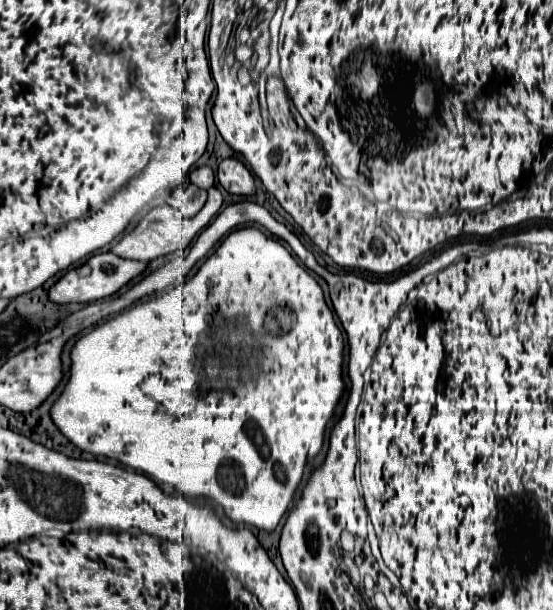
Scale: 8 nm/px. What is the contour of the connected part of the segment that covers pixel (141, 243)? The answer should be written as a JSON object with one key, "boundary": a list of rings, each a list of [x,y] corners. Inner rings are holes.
{"boundary":[[[213,187],[213,189],[209,189],[209,197],[207,197],[205,207],[193,219],[179,217],[177,211],[171,205],[155,207],[111,251],[121,255],[123,259],[137,259],[137,261],[153,261],[157,257],[165,257],[165,255],[173,255],[177,251],[185,251],[191,245],[191,241],[213,221],[213,217],[219,213],[221,205],[223,205],[223,195],[221,195],[221,191],[217,187]]]}

